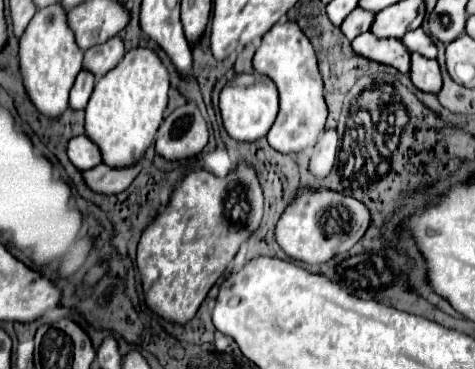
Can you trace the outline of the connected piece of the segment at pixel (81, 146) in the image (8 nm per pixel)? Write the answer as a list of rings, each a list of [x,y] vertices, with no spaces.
[[[85,134],[69,140],[67,154],[69,160],[83,172],[101,164],[101,150],[97,150],[97,144],[91,142]]]

